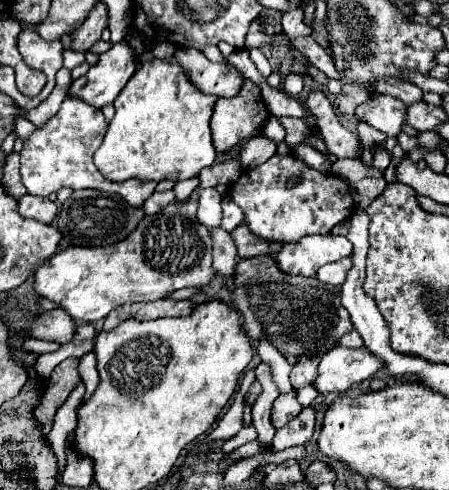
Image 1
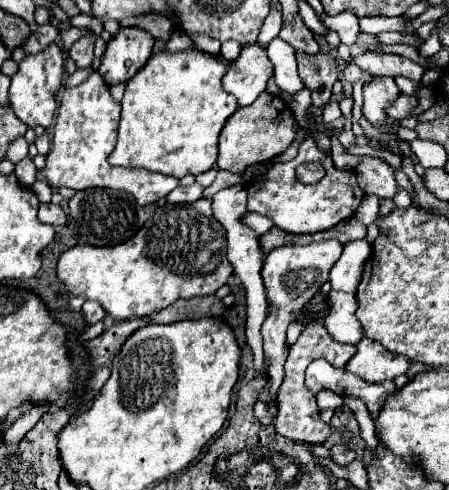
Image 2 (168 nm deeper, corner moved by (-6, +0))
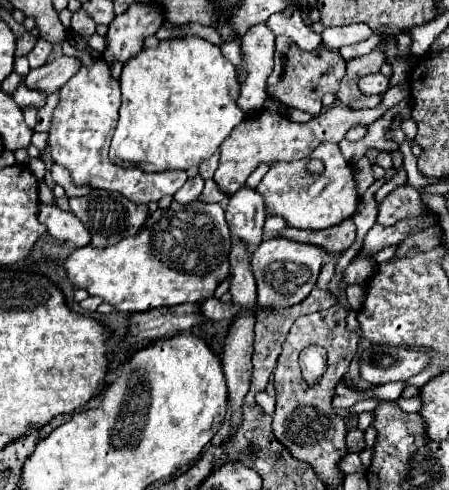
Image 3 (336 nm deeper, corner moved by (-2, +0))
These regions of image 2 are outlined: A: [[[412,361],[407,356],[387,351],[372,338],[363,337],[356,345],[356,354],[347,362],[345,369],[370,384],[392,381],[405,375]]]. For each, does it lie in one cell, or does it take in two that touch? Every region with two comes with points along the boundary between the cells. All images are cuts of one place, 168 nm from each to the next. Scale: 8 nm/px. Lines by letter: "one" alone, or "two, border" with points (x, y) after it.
A: one

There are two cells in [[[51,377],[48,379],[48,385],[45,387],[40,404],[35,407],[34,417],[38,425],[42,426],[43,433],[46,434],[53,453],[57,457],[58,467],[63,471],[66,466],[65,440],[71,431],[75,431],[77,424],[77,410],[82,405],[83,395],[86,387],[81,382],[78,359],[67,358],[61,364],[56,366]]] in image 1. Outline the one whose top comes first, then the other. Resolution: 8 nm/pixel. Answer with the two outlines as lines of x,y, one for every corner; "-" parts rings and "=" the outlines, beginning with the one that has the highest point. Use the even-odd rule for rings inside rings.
67,358
56,366
45,387
40,404
35,407
34,417
42,431
48,434
52,428
57,409
68,400
69,393
81,382
78,359
=
80,382
76,388
69,393
68,400
57,409
53,425
46,434
53,453
57,457
58,467
63,471
66,466
65,440
71,431
75,431
77,424
77,410
82,405
83,395
85,395
85,384

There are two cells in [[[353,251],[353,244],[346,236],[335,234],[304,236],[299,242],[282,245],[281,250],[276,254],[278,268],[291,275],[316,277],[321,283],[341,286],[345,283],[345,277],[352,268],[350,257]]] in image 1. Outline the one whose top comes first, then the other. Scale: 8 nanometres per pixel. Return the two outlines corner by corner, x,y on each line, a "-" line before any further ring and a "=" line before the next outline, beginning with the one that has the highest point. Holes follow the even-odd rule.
335,234
304,236
299,242
282,245
276,254
278,268
291,275
316,277
319,268
350,257
353,244
=
351,257
342,258
332,264
325,264
319,268
316,274
317,280
328,285
341,286
345,283
345,277
349,269
352,268

